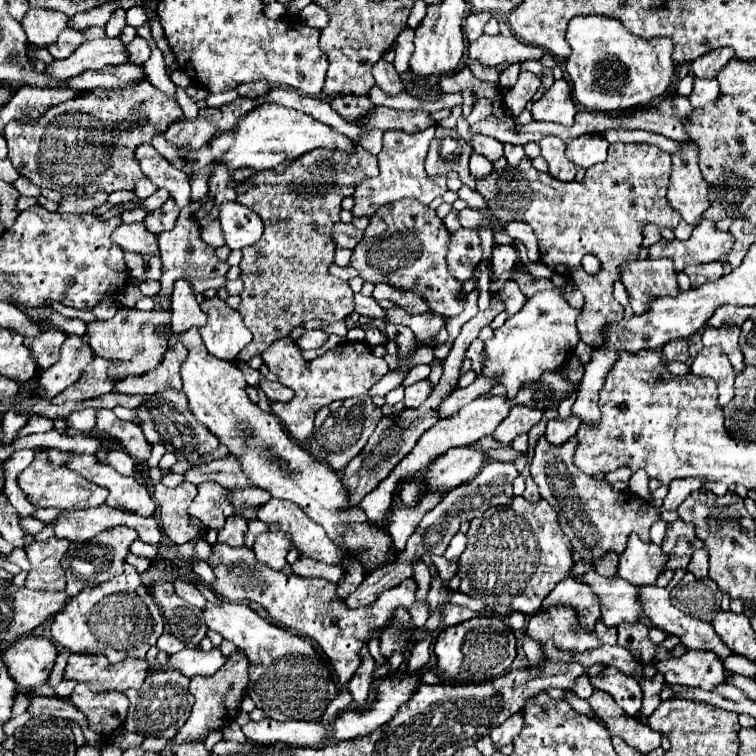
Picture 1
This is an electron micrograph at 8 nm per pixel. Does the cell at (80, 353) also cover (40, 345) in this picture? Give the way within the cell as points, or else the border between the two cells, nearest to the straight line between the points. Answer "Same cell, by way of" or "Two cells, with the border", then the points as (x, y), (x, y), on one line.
Two cells, with the border (40, 370), (48, 369), (59, 361), (60, 350), (67, 338), (67, 334)

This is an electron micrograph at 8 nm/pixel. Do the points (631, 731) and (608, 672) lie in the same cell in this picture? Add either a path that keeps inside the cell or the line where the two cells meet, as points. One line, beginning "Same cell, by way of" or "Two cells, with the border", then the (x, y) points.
Two cells, with the border (594, 690), (609, 692), (618, 707), (621, 707), (628, 716), (635, 716)

